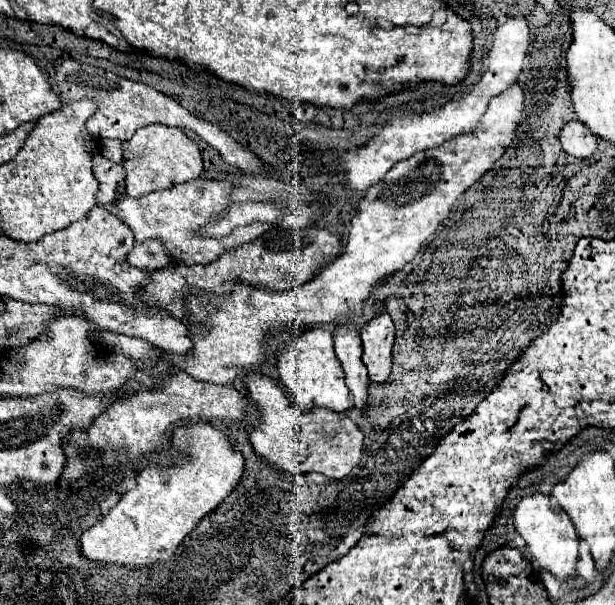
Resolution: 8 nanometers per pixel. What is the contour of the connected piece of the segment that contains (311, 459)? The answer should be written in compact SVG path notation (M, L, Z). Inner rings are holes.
M252 372L244 378L248 396L258 404L260 424L250 432L250 442L258 456L276 464L278 468L302 478L306 472L320 472L328 478L340 480L360 462L362 456L362 432L344 414L315 407L302 414L284 394L280 384L266 374Z

